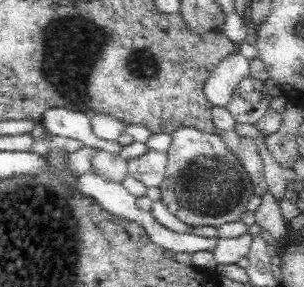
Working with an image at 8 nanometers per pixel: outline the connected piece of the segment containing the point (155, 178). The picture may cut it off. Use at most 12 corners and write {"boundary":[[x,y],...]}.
{"boundary":[[147,150],[127,162],[128,174],[159,186],[167,154]]}

